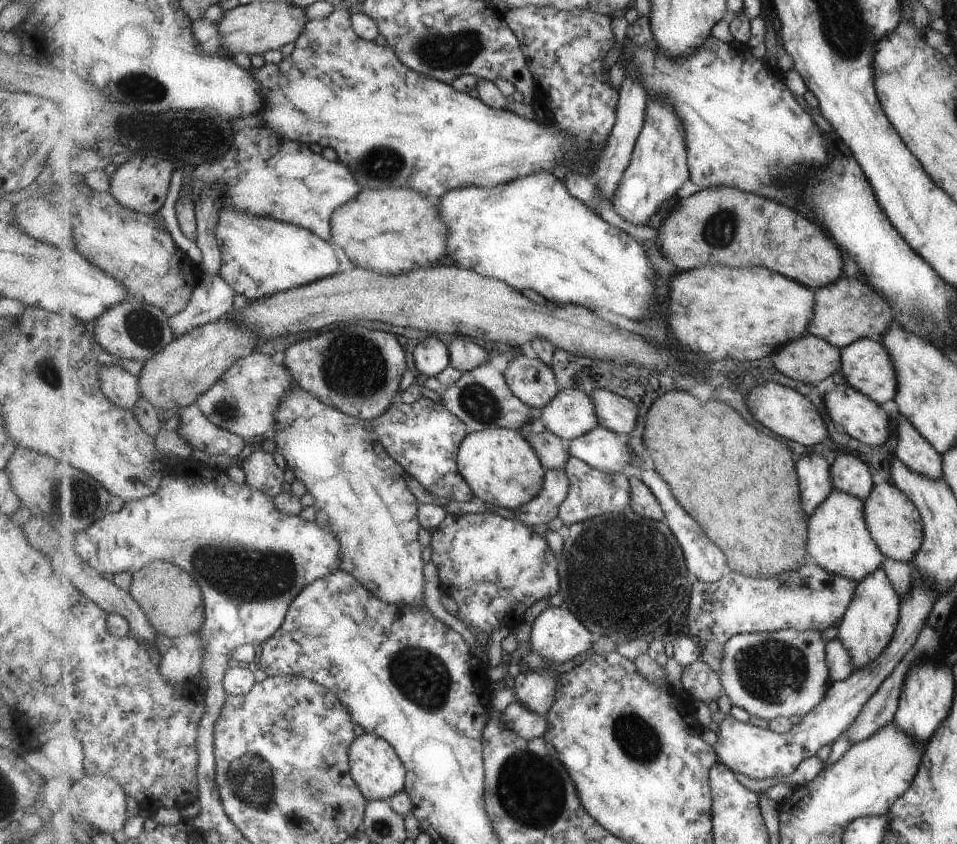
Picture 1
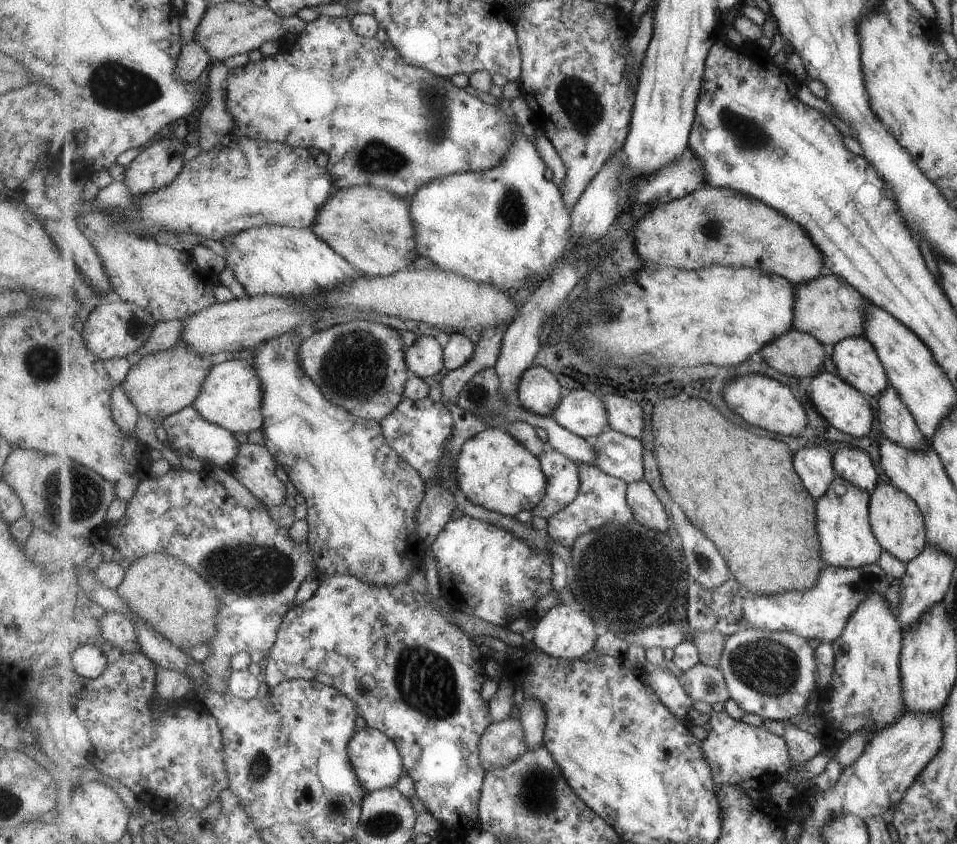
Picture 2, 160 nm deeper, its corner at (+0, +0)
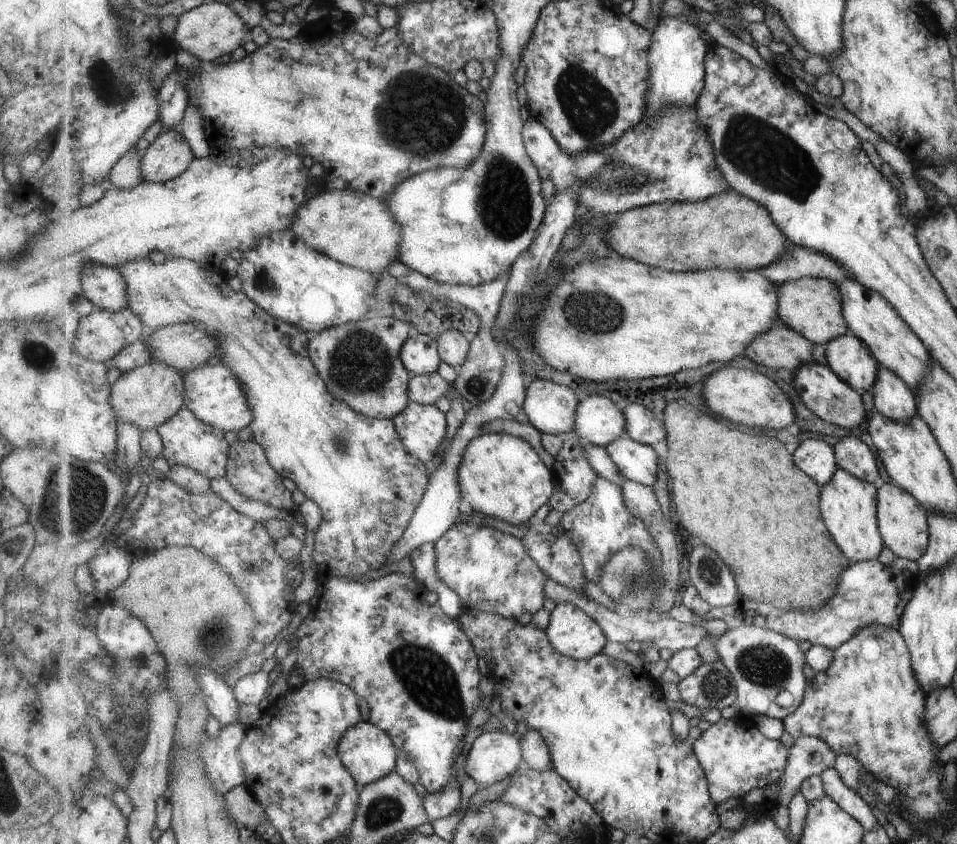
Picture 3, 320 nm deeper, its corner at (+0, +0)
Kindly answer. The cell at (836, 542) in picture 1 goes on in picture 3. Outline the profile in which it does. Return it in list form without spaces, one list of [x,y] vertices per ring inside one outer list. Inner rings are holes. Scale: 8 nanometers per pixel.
[[[839,469],[822,488],[821,508],[825,522],[835,536],[843,554],[854,563],[876,558],[881,550],[881,539],[875,522],[875,486],[845,469]]]

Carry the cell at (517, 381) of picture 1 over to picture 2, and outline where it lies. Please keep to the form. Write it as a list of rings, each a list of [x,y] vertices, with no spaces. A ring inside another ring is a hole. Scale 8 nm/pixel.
[[[533,366],[523,375],[517,396],[519,404],[528,411],[549,417],[560,406],[566,392],[548,368]]]

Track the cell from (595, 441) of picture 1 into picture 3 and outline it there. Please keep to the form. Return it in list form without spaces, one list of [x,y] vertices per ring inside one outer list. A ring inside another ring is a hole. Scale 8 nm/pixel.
[[[621,436],[608,444],[606,449],[627,480],[648,487],[657,482],[659,454],[653,446],[637,442],[629,436]]]

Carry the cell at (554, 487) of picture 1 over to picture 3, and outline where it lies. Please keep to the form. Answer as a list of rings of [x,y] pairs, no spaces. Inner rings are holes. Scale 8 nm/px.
[[[577,434],[567,437],[564,447],[551,459],[550,469],[556,480],[556,491],[549,504],[562,513],[584,503],[600,476],[588,459],[583,438]]]

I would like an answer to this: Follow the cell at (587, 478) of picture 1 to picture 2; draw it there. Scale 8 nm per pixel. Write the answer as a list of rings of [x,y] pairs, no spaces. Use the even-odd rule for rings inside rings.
[[[587,463],[580,466],[580,495],[567,507],[546,520],[547,534],[562,546],[571,550],[581,535],[597,531],[606,524],[626,525],[635,520],[634,512],[628,503],[628,482],[603,472],[599,467]]]

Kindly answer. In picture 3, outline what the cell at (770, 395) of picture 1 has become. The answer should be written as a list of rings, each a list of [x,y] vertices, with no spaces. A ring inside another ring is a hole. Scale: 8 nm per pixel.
[[[726,366],[713,371],[713,374],[705,379],[704,396],[714,413],[749,428],[779,430],[795,422],[795,406],[783,392],[783,388],[775,380],[767,378],[765,373],[753,369]]]

